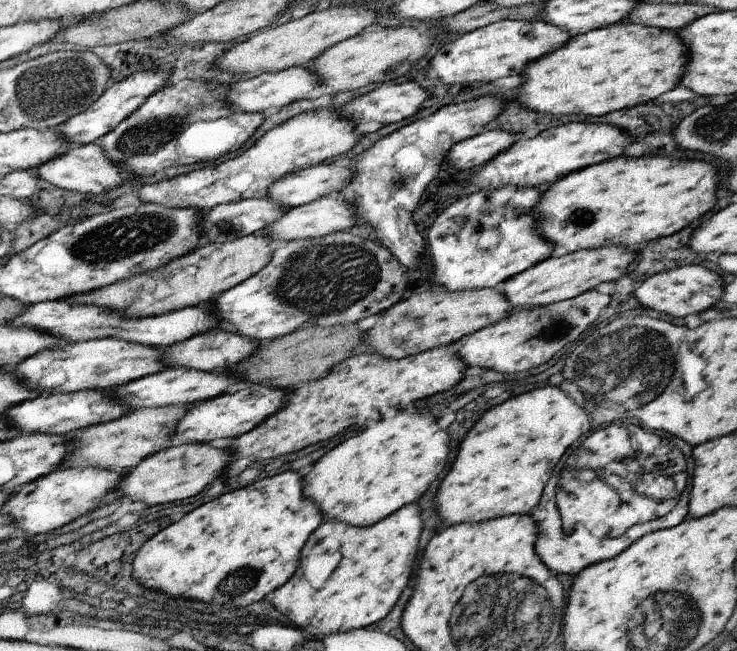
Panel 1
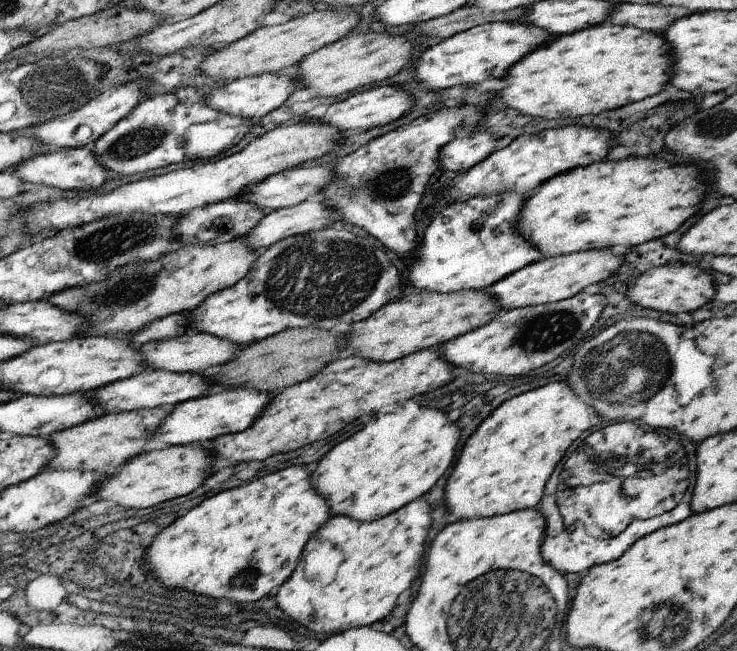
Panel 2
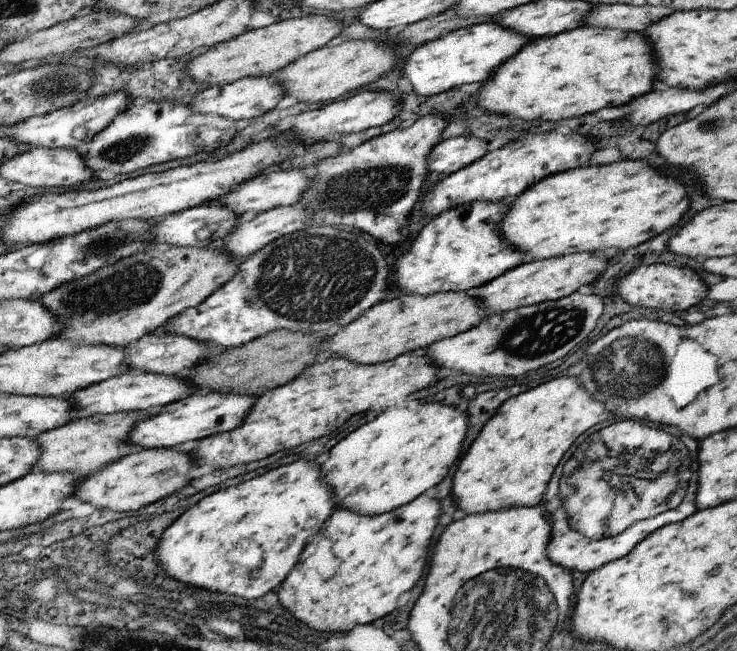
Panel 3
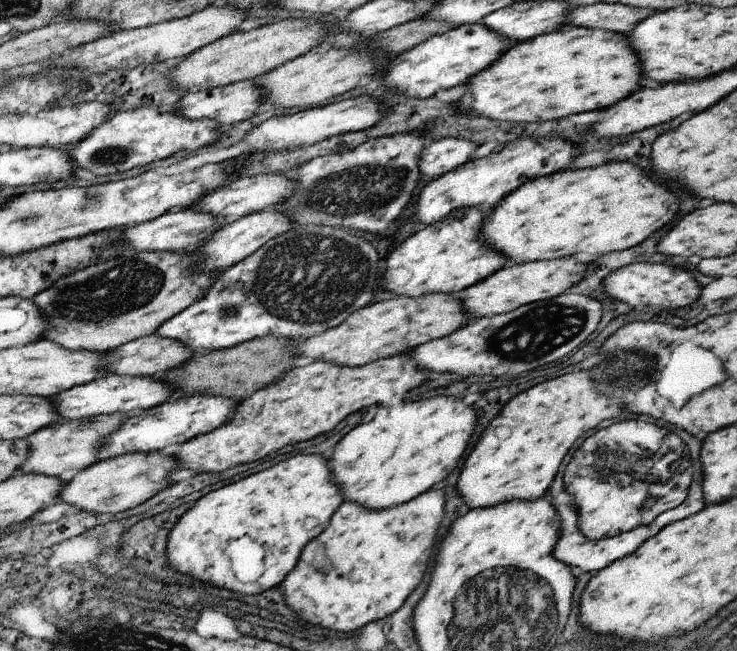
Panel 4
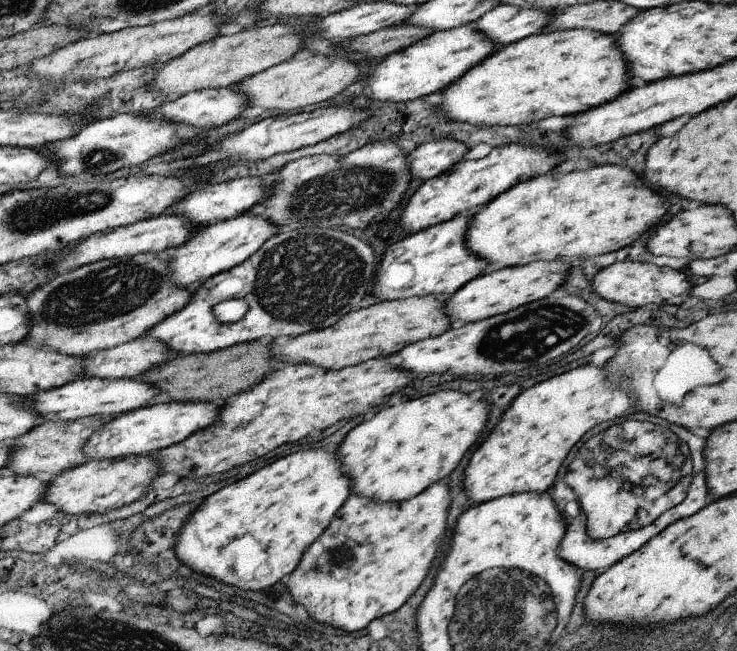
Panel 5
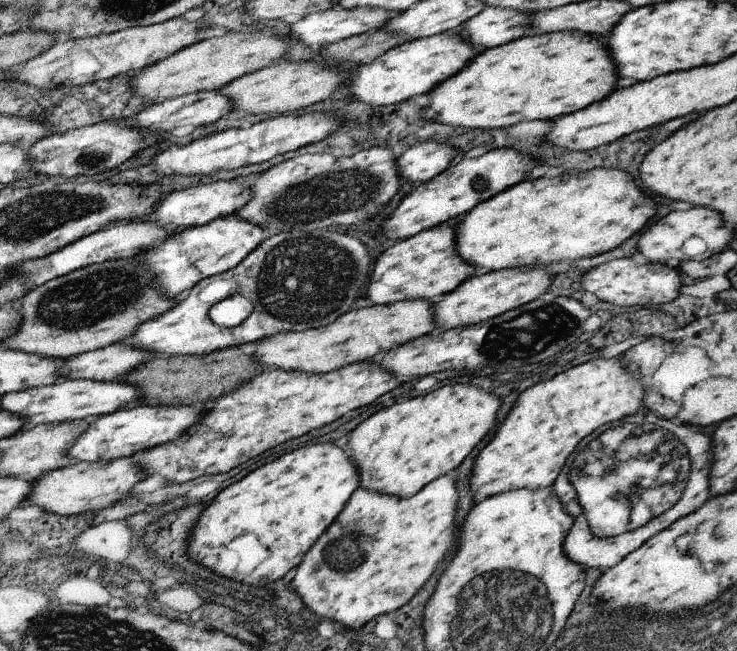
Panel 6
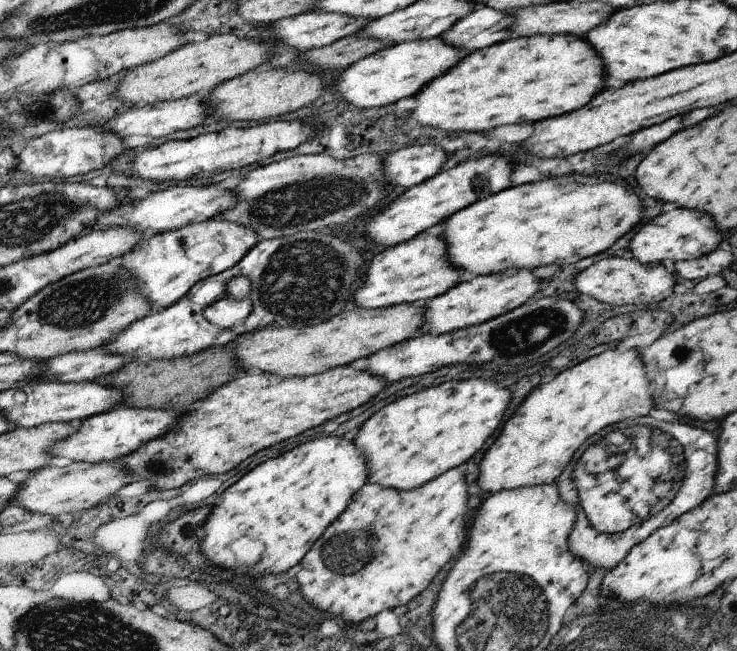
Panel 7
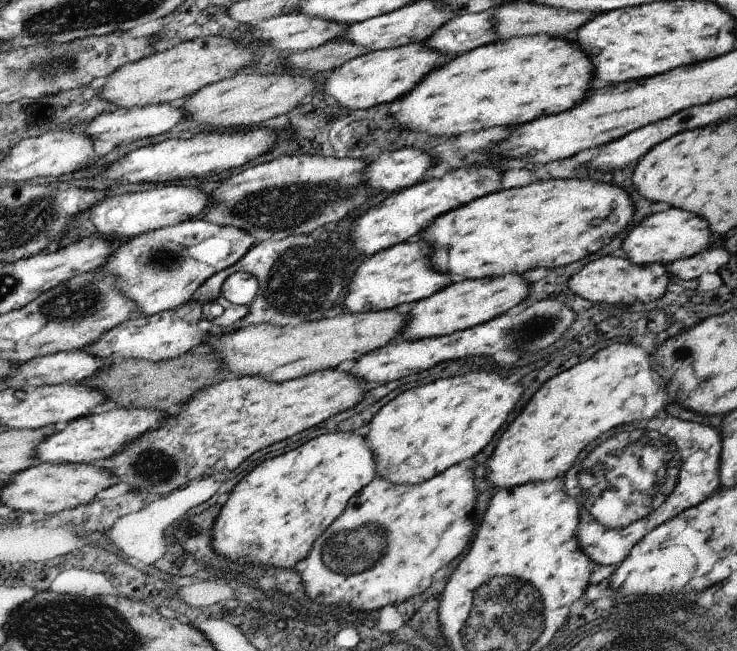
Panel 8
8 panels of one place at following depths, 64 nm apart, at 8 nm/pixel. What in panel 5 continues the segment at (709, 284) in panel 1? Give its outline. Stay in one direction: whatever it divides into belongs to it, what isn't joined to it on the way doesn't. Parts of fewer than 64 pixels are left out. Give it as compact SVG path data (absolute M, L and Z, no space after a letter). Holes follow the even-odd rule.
M616 262L607 268L601 268L599 274L595 274L591 286L593 293L596 293L601 299L621 304L626 308L638 308L647 306L647 304L656 304L662 306L677 306L685 302L689 297L691 284L685 278L685 270L671 270L668 267L655 266L642 262Z

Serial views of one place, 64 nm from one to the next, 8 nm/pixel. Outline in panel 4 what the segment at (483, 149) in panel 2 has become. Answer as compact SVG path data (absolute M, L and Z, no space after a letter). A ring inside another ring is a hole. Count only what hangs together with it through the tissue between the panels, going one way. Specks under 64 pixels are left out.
M441 138L427 142L419 152L417 170L426 180L438 178L468 162L477 147L463 138Z

